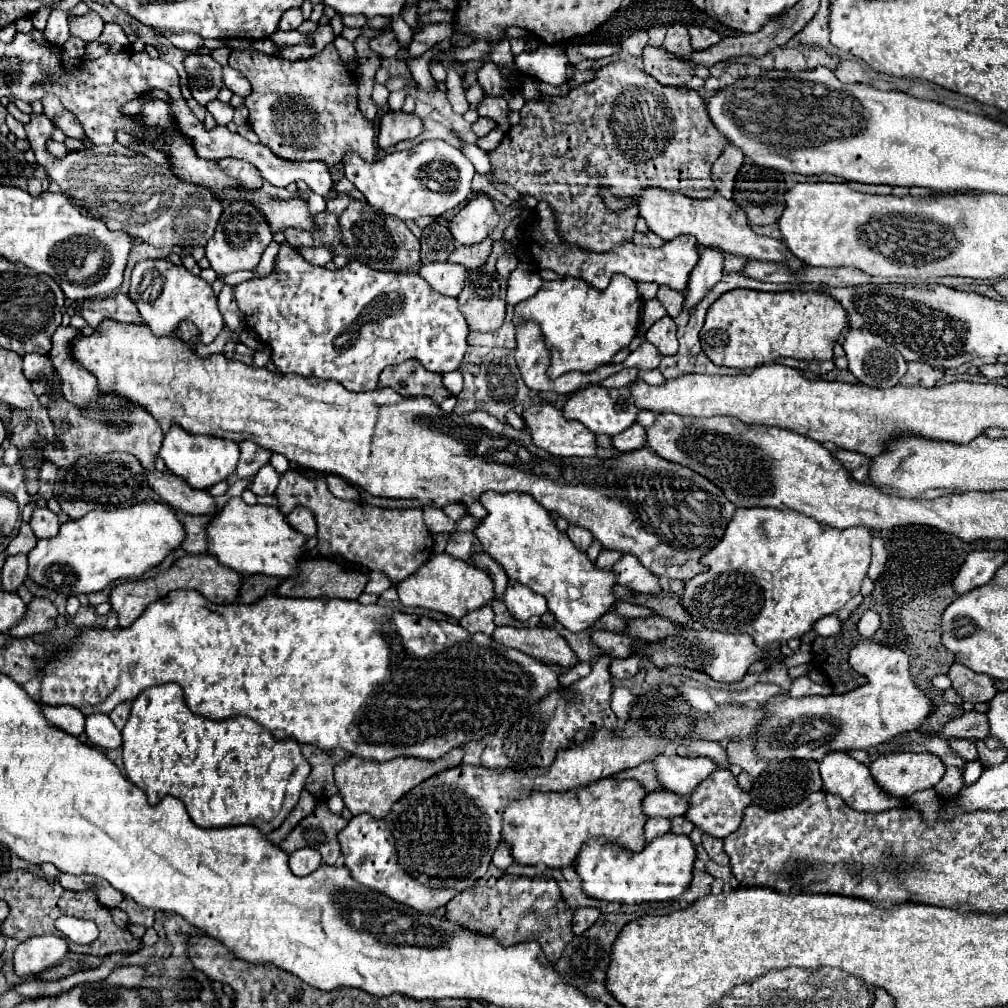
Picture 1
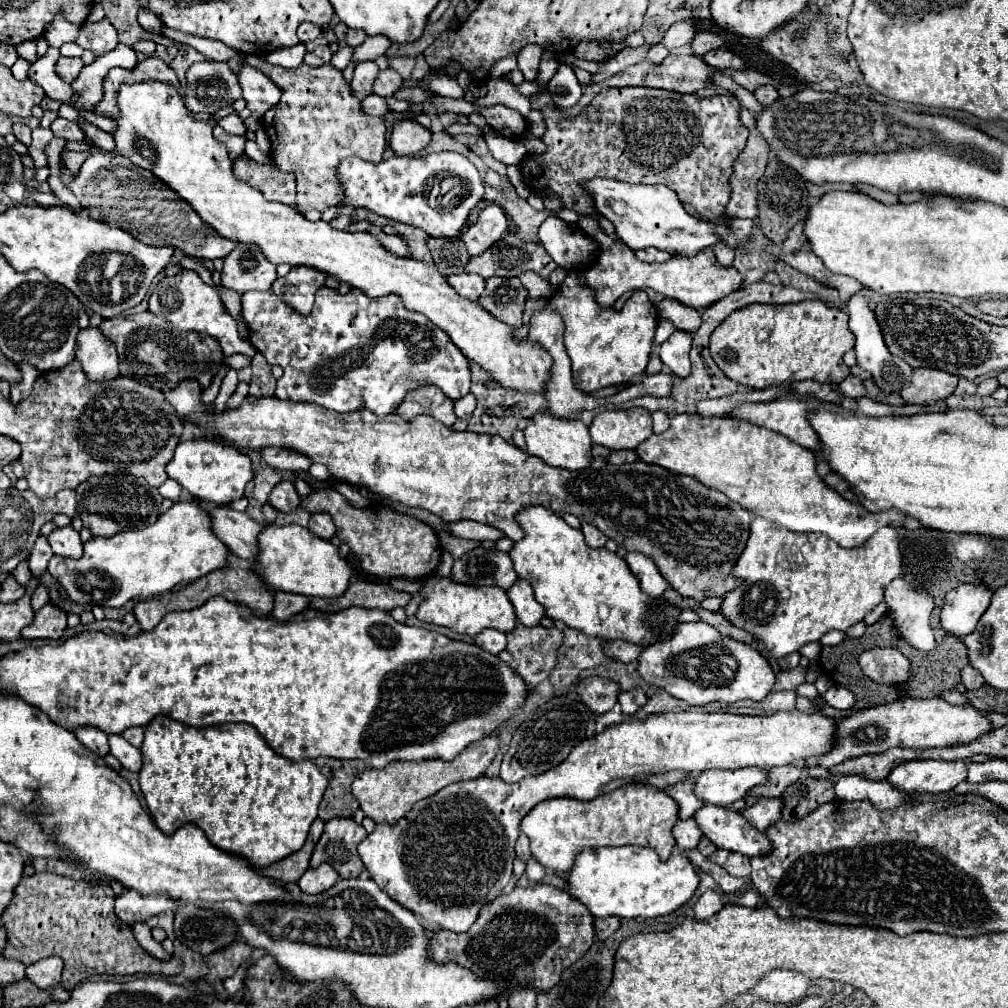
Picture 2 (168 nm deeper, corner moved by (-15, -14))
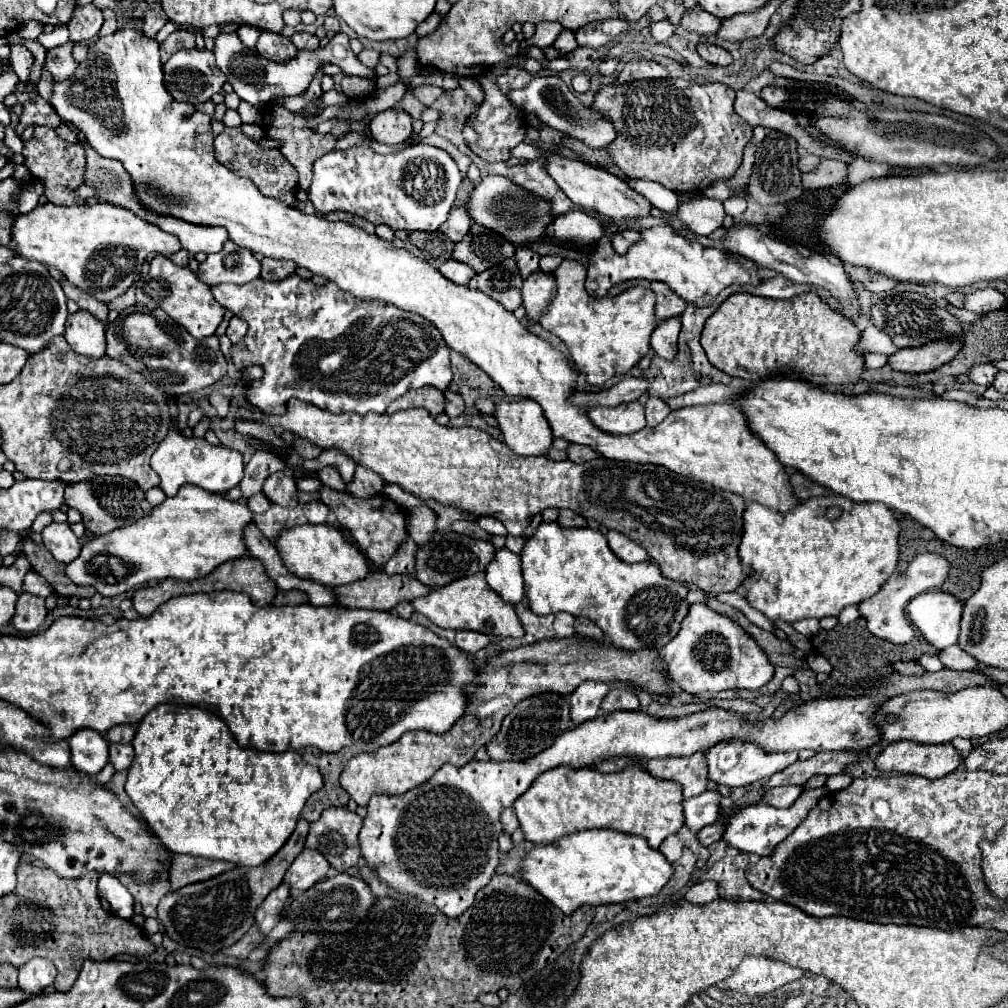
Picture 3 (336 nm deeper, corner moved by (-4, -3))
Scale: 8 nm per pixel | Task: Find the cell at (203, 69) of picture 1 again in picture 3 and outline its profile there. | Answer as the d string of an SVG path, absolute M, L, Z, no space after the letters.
M180 50L170 56L170 60L164 64L164 84L168 92L172 94L174 100L180 102L190 102L190 104L200 104L210 100L214 94L222 92L222 86L226 82L224 72L214 62L214 52L212 50Z

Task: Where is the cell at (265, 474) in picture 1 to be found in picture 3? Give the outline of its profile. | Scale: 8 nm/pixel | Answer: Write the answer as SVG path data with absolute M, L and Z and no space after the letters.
M284 472L268 476L268 480L264 482L262 492L266 494L266 498L270 502L274 502L282 508L294 508L296 502L298 502L298 490L296 490L294 478L284 474Z

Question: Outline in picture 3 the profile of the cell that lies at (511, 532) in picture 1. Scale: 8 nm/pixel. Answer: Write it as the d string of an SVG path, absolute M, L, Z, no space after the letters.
M542 522L536 532L524 540L524 548L520 552L522 560L522 576L526 586L526 596L532 612L536 614L558 614L568 612L572 616L584 616L596 622L606 634L606 642L628 650L644 650L644 648L662 648L676 636L682 618L688 612L686 604L686 586L674 580L668 580L660 574L660 568L654 562L626 564L622 562L608 546L606 538L590 528L564 528L558 522Z

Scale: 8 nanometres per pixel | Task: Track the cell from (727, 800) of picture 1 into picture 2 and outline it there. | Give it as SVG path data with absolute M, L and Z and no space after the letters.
M759 799L753 807L743 809L741 813L749 819L749 823L755 829L765 831L767 827L771 827L771 825L781 821L781 809L783 809L781 799Z

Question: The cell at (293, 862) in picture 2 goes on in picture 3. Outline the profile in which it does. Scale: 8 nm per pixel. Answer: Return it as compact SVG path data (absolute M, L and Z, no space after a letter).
M300 818L288 842L266 864L252 866L252 868L236 866L210 880L188 884L176 892L168 892L158 904L158 920L164 924L166 934L178 944L184 944L208 954L238 942L246 934L246 930L254 924L256 908L274 888L278 888L278 884L286 874L286 868L302 852L306 836L308 836L308 822Z

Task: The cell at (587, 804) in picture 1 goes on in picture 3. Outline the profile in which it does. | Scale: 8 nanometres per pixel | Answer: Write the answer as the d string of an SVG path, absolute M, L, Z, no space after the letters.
M638 766L616 774L602 774L590 768L554 768L534 780L514 802L514 810L524 838L534 844L554 844L562 836L588 828L612 828L644 836L652 848L658 848L666 836L676 834L684 826L680 804L680 784L656 780L648 770Z

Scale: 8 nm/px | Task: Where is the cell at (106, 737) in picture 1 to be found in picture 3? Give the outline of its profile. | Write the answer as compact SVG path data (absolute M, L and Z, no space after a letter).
M110 744L110 762L116 770L128 770L134 760L134 748L130 744Z

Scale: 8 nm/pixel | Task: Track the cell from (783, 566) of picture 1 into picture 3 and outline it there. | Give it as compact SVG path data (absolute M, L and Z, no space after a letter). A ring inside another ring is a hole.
M830 494L826 498L810 498L800 508L792 512L778 514L762 504L748 504L744 510L744 534L738 546L742 562L750 562L750 574L740 584L738 592L744 592L748 604L760 610L770 622L782 620L794 624L806 618L826 618L838 616L844 606L860 604L862 600L874 596L884 584L884 580L896 574L898 562L898 534L894 512L880 502L852 502L844 496ZM838 506L840 518L830 522L824 520L824 508Z

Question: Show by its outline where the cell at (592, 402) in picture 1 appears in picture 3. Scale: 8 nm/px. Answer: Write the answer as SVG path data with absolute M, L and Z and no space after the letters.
M638 400L620 404L616 408L594 406L588 410L588 418L596 428L608 434L632 434L646 426L644 406Z

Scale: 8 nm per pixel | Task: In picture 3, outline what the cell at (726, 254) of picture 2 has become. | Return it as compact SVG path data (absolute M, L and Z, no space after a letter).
M702 196L692 202L680 204L675 214L664 212L662 216L677 218L682 224L686 224L692 232L696 232L700 236L710 236L716 228L722 226L724 206L722 206L722 202L718 202L714 198Z

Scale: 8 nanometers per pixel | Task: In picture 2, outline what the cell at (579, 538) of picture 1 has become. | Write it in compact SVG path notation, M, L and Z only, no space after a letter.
M581 523L581 531L583 531L583 535L585 535L585 541L587 541L587 545L589 547L605 547L605 541L607 541L607 537L595 527L595 525L591 525L591 523Z

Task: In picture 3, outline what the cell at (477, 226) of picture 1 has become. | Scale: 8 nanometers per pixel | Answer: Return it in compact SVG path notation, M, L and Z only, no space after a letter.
M454 208L446 220L444 226L440 226L440 230L452 240L452 242L460 242L472 228L472 218L466 212L466 208Z

